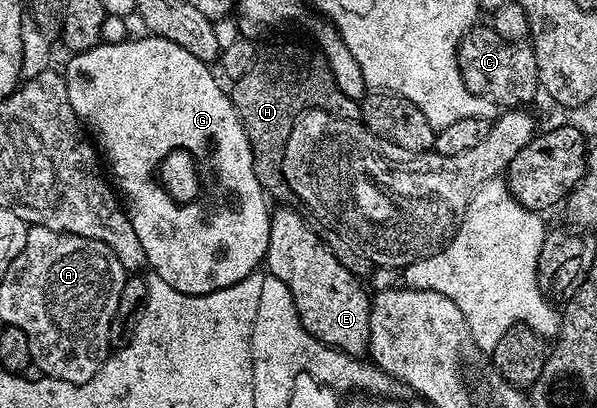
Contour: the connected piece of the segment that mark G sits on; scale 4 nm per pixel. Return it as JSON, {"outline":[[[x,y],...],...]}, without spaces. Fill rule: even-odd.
{"outline":[[[149,34],[148,39],[130,37],[124,43],[99,43],[88,51],[77,51],[71,56],[68,68],[63,68],[64,84],[70,97],[70,105],[80,118],[81,124],[90,132],[103,162],[112,170],[111,178],[116,178],[115,186],[126,204],[126,214],[130,225],[134,225],[134,233],[138,233],[138,241],[142,241],[144,258],[147,266],[166,285],[178,289],[178,293],[187,295],[209,295],[218,289],[226,289],[257,270],[256,267],[265,262],[270,245],[270,203],[264,194],[262,185],[258,185],[258,177],[254,177],[254,161],[250,141],[244,132],[242,121],[232,104],[232,96],[220,88],[221,80],[214,74],[213,68],[202,62],[194,53],[186,53],[182,45],[174,45],[174,41],[160,39]]]}

